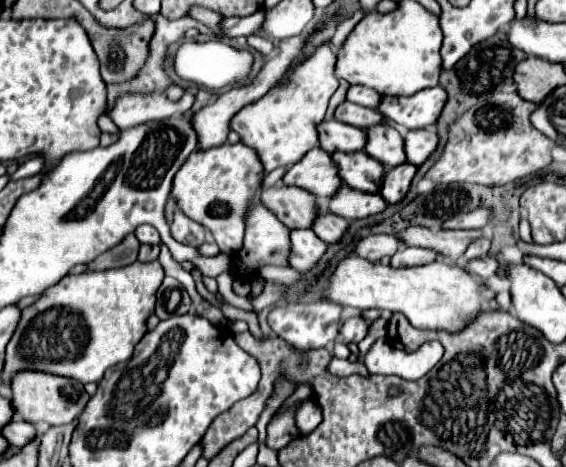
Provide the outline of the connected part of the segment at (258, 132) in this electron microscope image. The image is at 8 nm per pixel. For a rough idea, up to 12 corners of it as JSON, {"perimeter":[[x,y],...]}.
{"perimeter":[[320,46],[232,118],[272,172],[318,146],[338,88]]}

